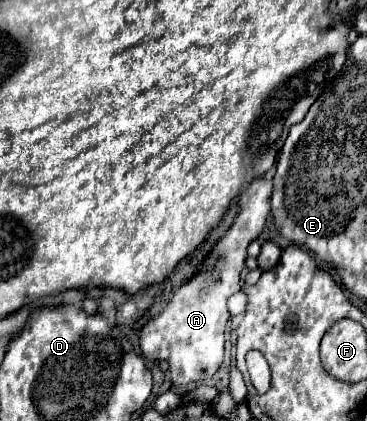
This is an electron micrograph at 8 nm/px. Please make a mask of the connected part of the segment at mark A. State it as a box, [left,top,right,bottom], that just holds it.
[139,178,273,386]

